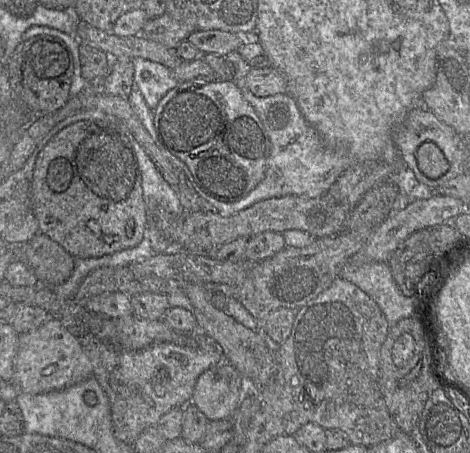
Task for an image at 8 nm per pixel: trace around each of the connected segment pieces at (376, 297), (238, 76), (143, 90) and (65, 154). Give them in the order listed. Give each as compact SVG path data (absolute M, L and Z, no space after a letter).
M387 261L361 266L350 265L347 262L340 277L359 287L376 302L389 327L414 314L416 316L415 298L406 297L401 292Z
M237 51L223 56L225 62L231 62L235 68L232 82L241 90L244 99L254 108L263 123L271 143L264 178L247 196L234 202L221 202L206 193L198 186L199 195L208 202L218 214L224 217L232 216L251 205L270 198L287 195L307 196L317 198L327 193L338 177L350 166L350 160L344 153L326 148L317 132L301 114L296 101L288 94L275 94L267 97L257 97L246 85L245 77L251 67Z
M140 57L133 58L132 63L134 66L134 84L148 107L154 111L159 101L180 81L171 69L160 63Z
M81 120L66 126L52 137L35 161L33 178L31 181L31 203L39 223L40 233L47 235L57 242L74 258L99 258L114 254L137 246L145 236L147 227L147 207L142 191L141 174L138 167L137 156L128 137L119 128L119 125L116 124L110 124L109 122L100 120Z

